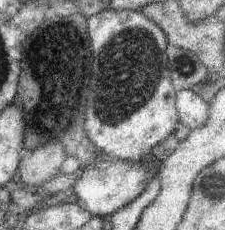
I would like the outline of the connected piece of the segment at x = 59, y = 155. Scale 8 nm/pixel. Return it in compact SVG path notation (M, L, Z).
M49 141L38 149L24 150L16 171L17 180L20 184L32 185L32 189L37 187L42 191L44 183L60 173L67 154L59 141Z

